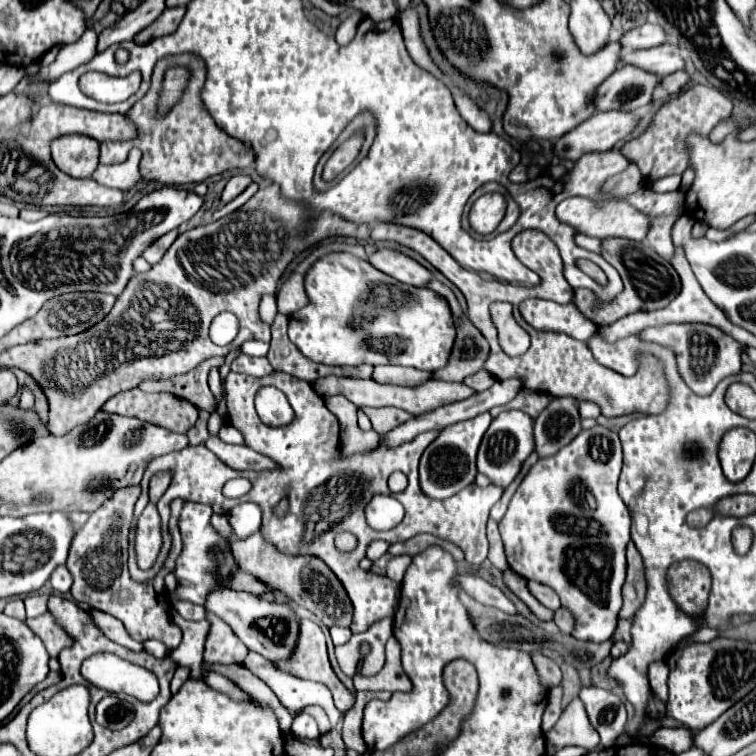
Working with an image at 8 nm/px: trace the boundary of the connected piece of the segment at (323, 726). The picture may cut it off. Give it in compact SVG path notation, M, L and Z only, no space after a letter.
M318 705L307 706L304 709L298 711L297 715L300 715L302 713L308 713L315 719L321 734L324 734L331 729L328 716L321 706Z

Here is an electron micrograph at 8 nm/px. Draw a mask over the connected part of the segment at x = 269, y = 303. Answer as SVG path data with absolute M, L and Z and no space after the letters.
M265 296L261 300L261 306L259 306L259 318L265 322L265 324L271 324L273 318L277 314L277 304L275 304L275 296Z

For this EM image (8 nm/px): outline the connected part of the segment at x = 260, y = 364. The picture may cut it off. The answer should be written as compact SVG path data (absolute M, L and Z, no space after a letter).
M247 354L237 356L231 362L231 370L241 372L241 374L249 374L249 376L257 376L257 378L263 378L273 372L267 358L255 358L255 356L247 356Z

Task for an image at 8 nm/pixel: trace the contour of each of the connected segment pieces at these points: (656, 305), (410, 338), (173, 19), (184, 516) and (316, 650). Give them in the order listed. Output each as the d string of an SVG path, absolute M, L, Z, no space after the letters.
M605 238L601 242L601 256L605 256L605 260L617 268L617 272L623 278L625 290L609 306L601 306L601 308L597 308L598 302L593 292L583 288L573 290L573 304L595 326L609 326L617 318L623 318L639 310L659 310L667 306L681 290L681 282L675 268L665 258L661 258L655 250L645 248L645 244L641 242L627 238Z
M347 252L321 256L305 276L305 290L309 304L291 314L289 338L309 360L329 366L399 364L429 372L447 366L457 330L447 300L437 292L401 284Z
M175 6L175 8L165 8L163 14L153 22L149 24L147 28L143 28L141 32L135 34L135 42L139 44L147 44L151 42L153 38L159 38L159 36L167 36L171 32L177 30L181 18L185 14L185 6Z
M185 502L183 510L181 510L181 518L179 518L179 530L181 530L181 538L183 538L183 550L175 562L175 578L177 578L177 588L170 592L171 602L175 600L186 600L194 604L205 605L205 588L215 588L215 576L213 572L219 572L219 576L229 576L233 570L237 570L233 558L231 558L231 550L229 544L211 528L211 518L213 510L205 504L193 504L193 502Z
M301 618L301 622L299 622L299 638L297 638L297 646L293 648L293 654L291 654L289 658L279 660L279 662L273 662L273 664L275 664L275 668L279 668L279 670L283 670L283 672L287 672L287 674L293 674L293 676L297 676L297 678L315 680L315 682L325 684L325 686L331 690L339 712L347 712L349 706L353 706L353 698L355 698L355 696L353 696L353 694L341 684L341 680L335 676L333 668L331 668L331 664L329 664L325 635L321 628L319 628L319 624L313 624L313 620Z

